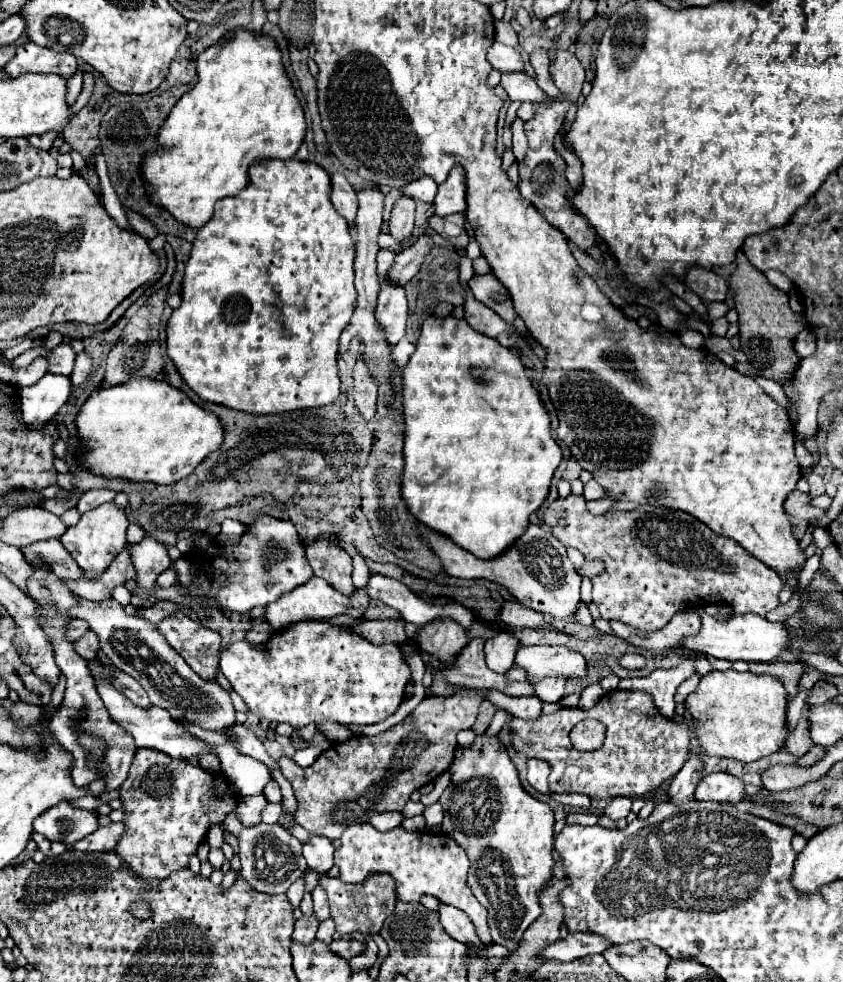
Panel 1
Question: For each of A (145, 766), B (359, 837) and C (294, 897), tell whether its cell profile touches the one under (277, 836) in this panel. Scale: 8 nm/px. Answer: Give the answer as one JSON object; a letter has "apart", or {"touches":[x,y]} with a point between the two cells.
{"A":{"touches":[227,815]},"B":"apart","C":{"touches":[295,880]}}

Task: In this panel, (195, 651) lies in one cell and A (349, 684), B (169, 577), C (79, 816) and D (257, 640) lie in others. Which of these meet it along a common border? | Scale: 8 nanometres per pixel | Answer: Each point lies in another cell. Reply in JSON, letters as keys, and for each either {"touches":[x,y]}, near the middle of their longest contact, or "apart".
{"A":{"touches":[219,657]},"B":"apart","C":"apart","D":"apart"}

